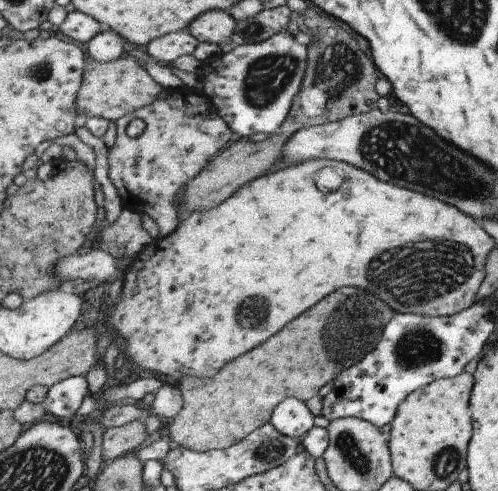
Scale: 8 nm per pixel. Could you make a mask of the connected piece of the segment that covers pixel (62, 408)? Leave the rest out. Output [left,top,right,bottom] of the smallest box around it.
[43,377,89,420]

